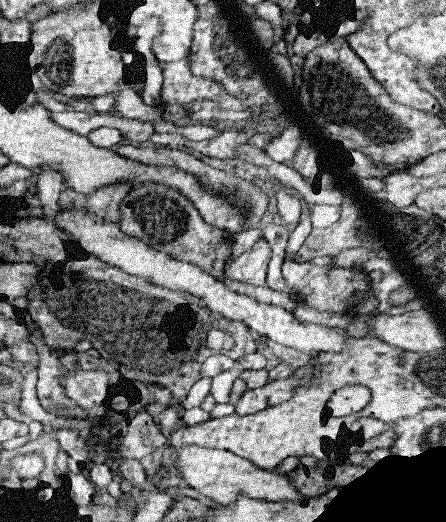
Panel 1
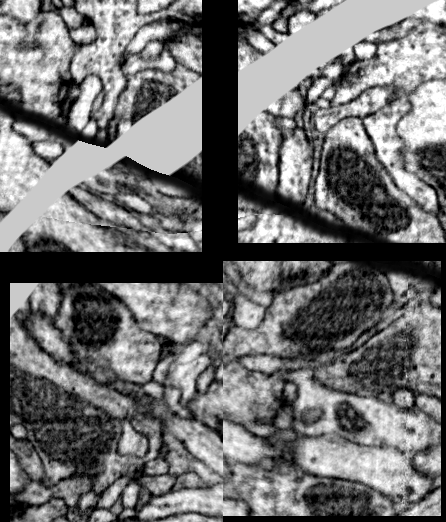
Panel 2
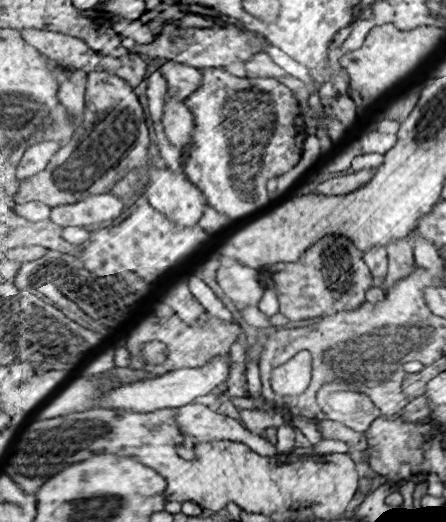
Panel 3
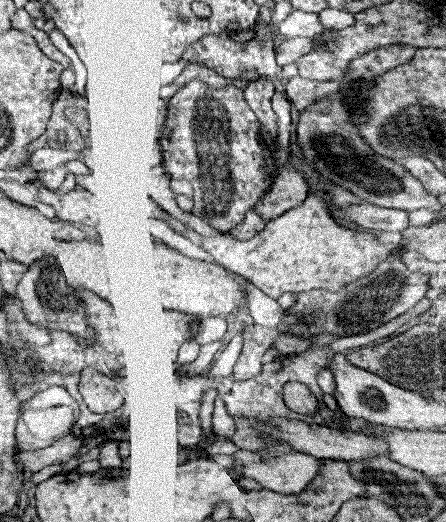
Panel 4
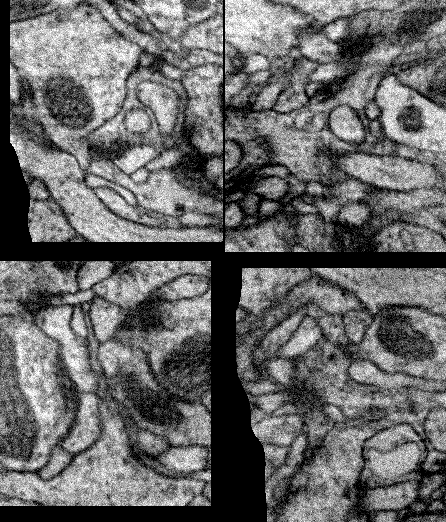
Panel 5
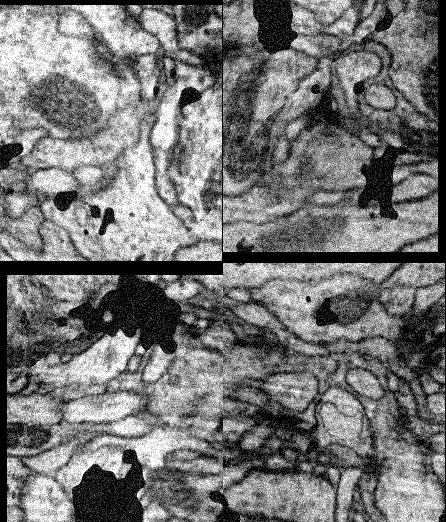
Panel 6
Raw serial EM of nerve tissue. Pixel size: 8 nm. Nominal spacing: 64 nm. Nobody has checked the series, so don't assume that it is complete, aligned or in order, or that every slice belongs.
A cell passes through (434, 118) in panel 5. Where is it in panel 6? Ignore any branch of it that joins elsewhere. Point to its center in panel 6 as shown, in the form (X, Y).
(112, 355)

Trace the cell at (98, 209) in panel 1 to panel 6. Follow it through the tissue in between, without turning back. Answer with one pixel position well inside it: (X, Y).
(398, 300)

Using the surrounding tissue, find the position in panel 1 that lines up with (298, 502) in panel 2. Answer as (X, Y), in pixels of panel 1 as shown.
(407, 375)

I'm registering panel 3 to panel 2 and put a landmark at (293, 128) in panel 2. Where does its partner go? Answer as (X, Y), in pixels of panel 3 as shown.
(173, 80)

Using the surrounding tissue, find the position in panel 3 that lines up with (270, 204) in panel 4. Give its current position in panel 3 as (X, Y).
(184, 199)

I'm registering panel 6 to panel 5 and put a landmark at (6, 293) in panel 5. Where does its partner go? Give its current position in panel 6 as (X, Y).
(245, 34)

